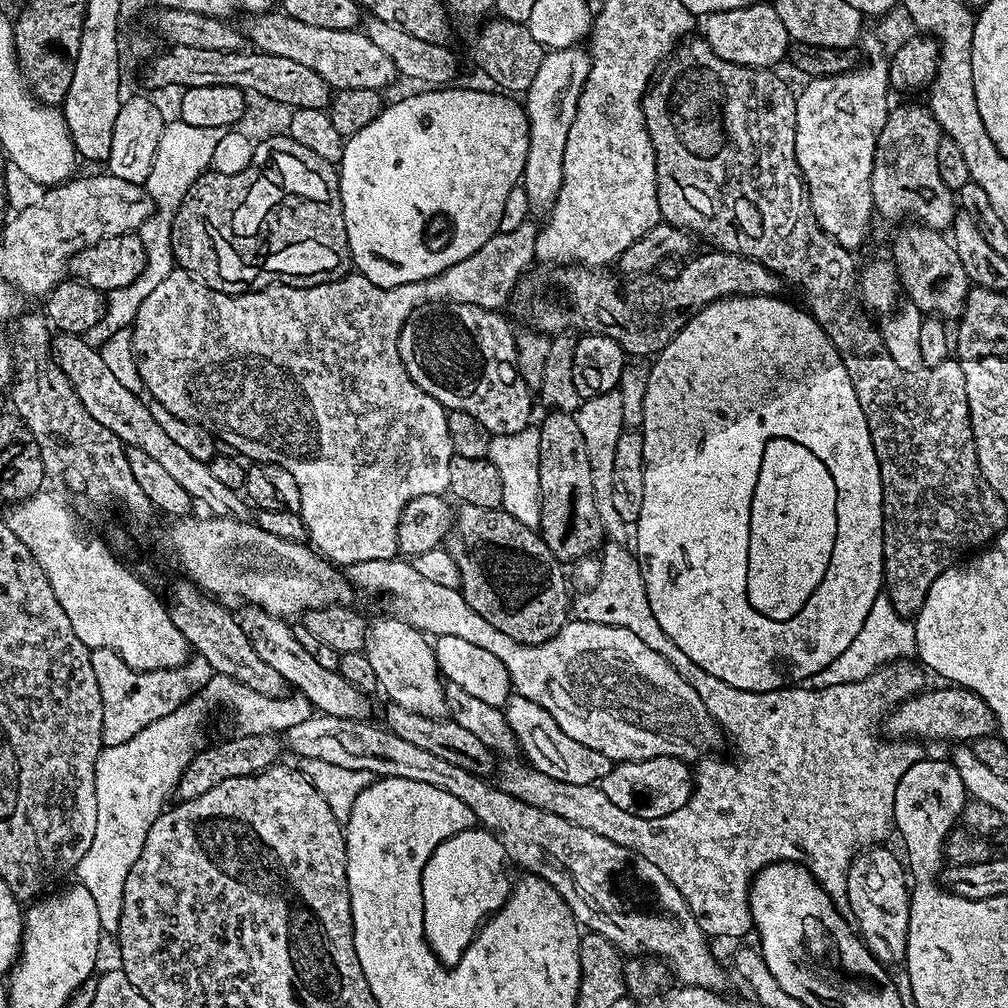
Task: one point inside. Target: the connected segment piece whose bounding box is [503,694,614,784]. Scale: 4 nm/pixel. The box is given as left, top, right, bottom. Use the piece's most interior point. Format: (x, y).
(540, 738)

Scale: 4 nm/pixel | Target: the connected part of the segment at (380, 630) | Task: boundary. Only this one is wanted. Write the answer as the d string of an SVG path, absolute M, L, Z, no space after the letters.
M389 614L385 620L372 620L368 630L366 651L374 674L378 674L379 691L385 692L391 703L402 706L414 714L426 714L435 720L448 716L445 681L436 665L436 653L429 637L414 625Z

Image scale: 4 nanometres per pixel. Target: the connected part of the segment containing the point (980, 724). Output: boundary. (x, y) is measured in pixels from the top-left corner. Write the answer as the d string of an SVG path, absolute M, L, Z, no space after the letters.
M955 686L940 687L944 688L936 688L933 692L925 690L891 709L886 716L887 735L892 738L915 738L920 742L928 739L971 742L997 731L996 719L990 706L977 692Z

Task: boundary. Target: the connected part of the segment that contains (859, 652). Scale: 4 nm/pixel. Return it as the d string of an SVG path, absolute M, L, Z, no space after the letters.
M882 594L874 598L874 606L870 606L870 614L866 614L866 622L862 622L862 630L858 630L854 642L850 642L850 646L846 646L846 650L842 650L842 654L838 654L838 658L830 662L830 666L818 670L818 674L812 676L810 684L813 688L825 688L826 686L842 686L846 682L858 682L874 674L874 670L882 666L915 656L915 623L909 617L903 616L892 605L888 595Z

